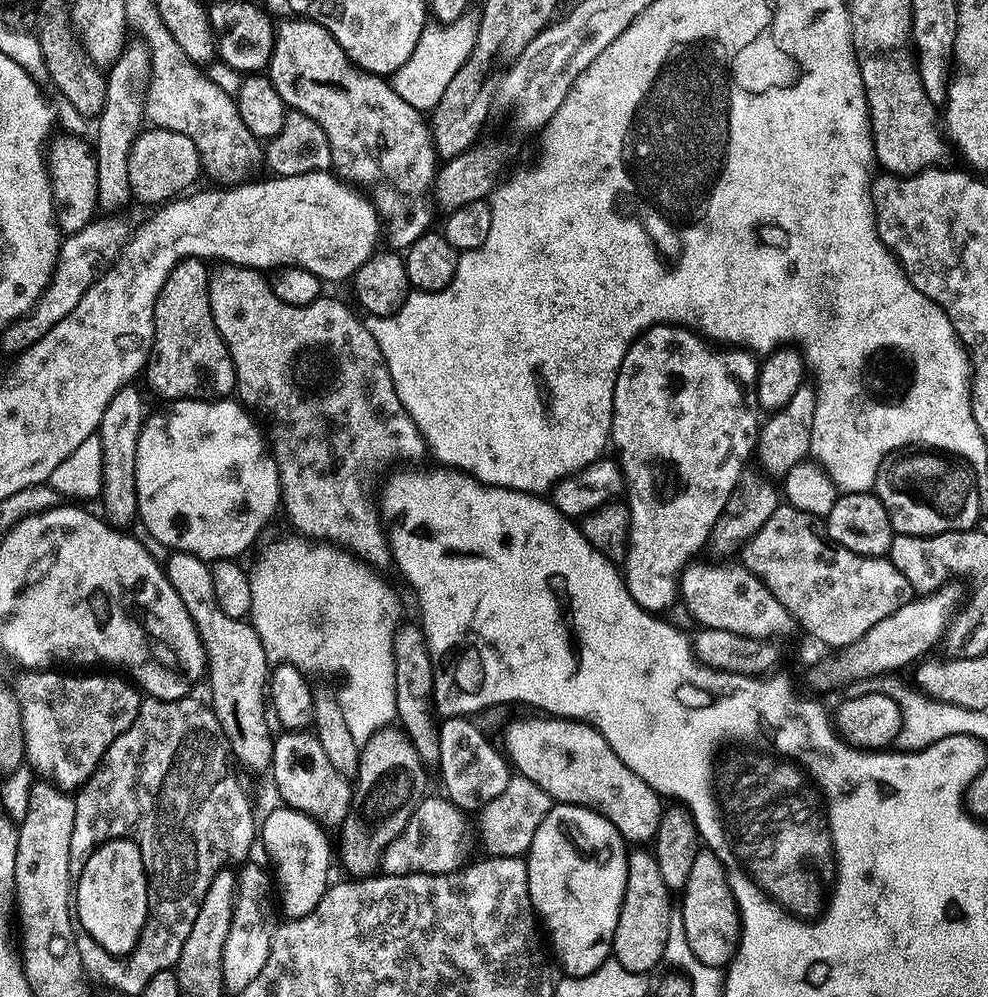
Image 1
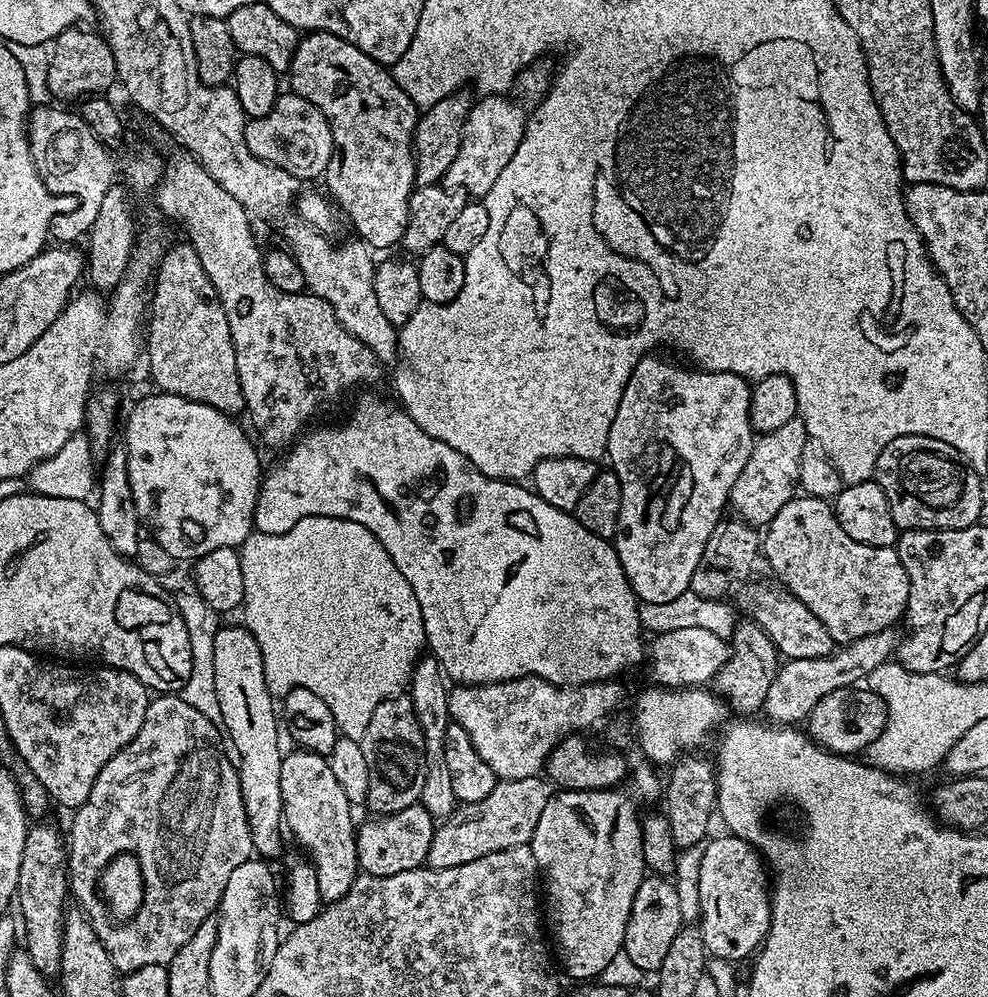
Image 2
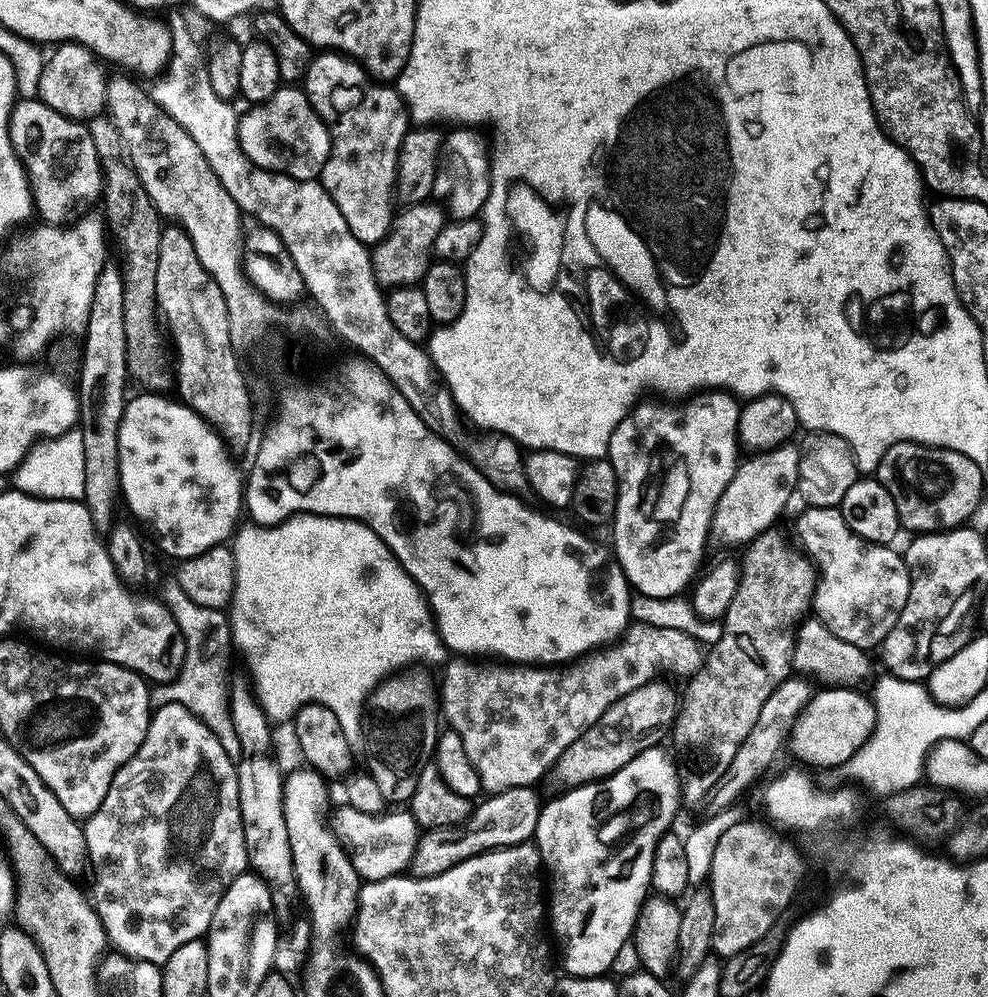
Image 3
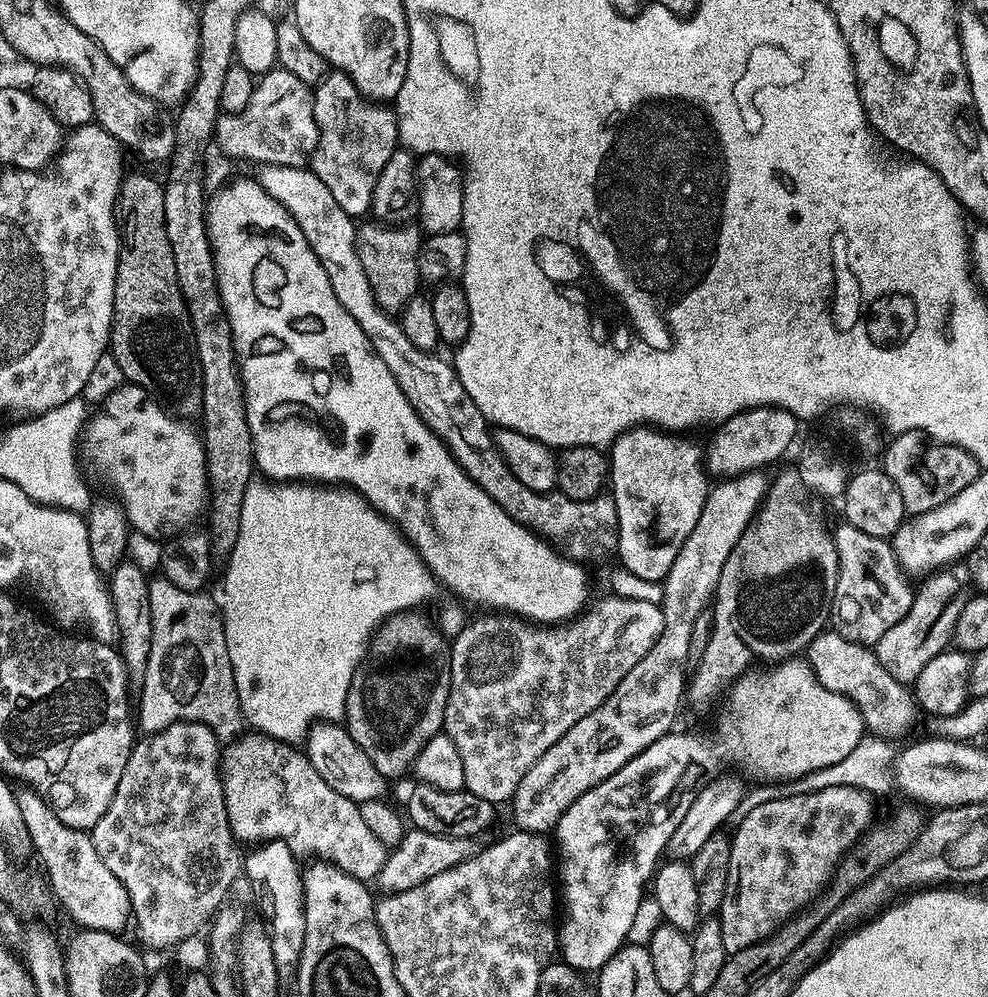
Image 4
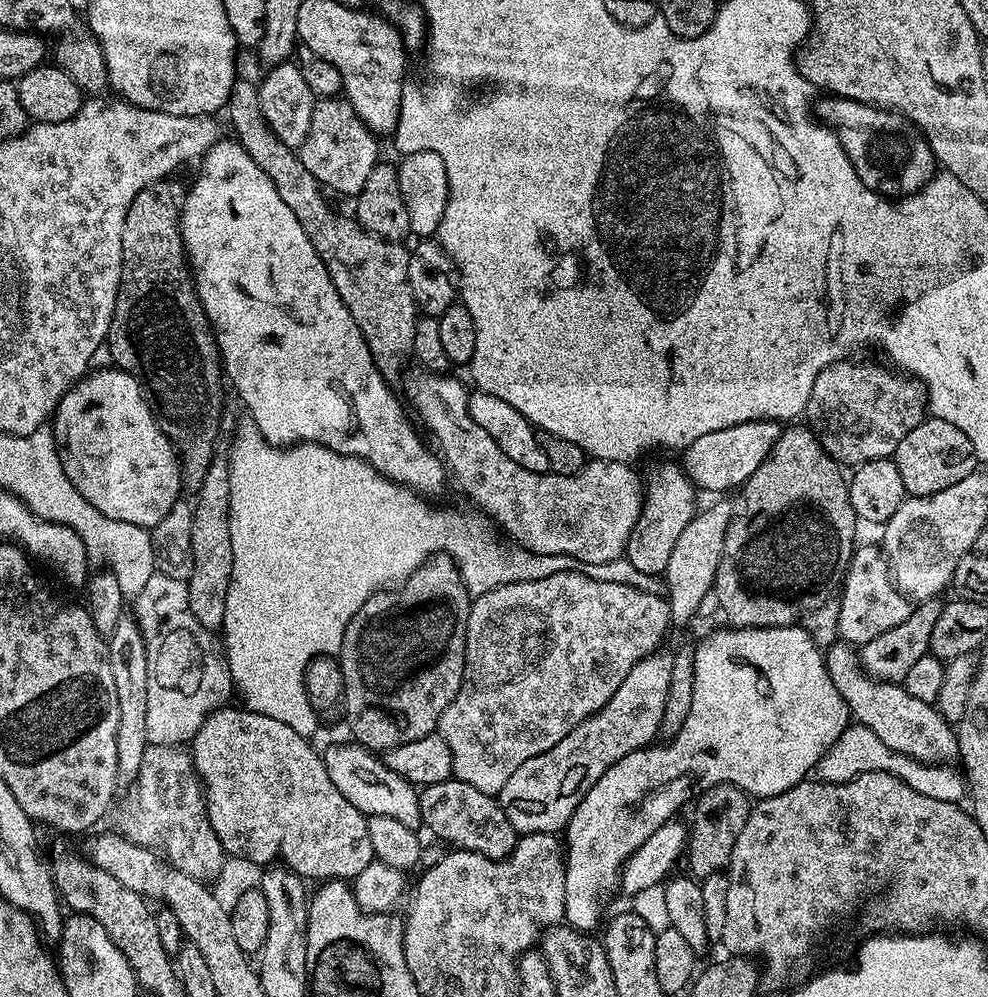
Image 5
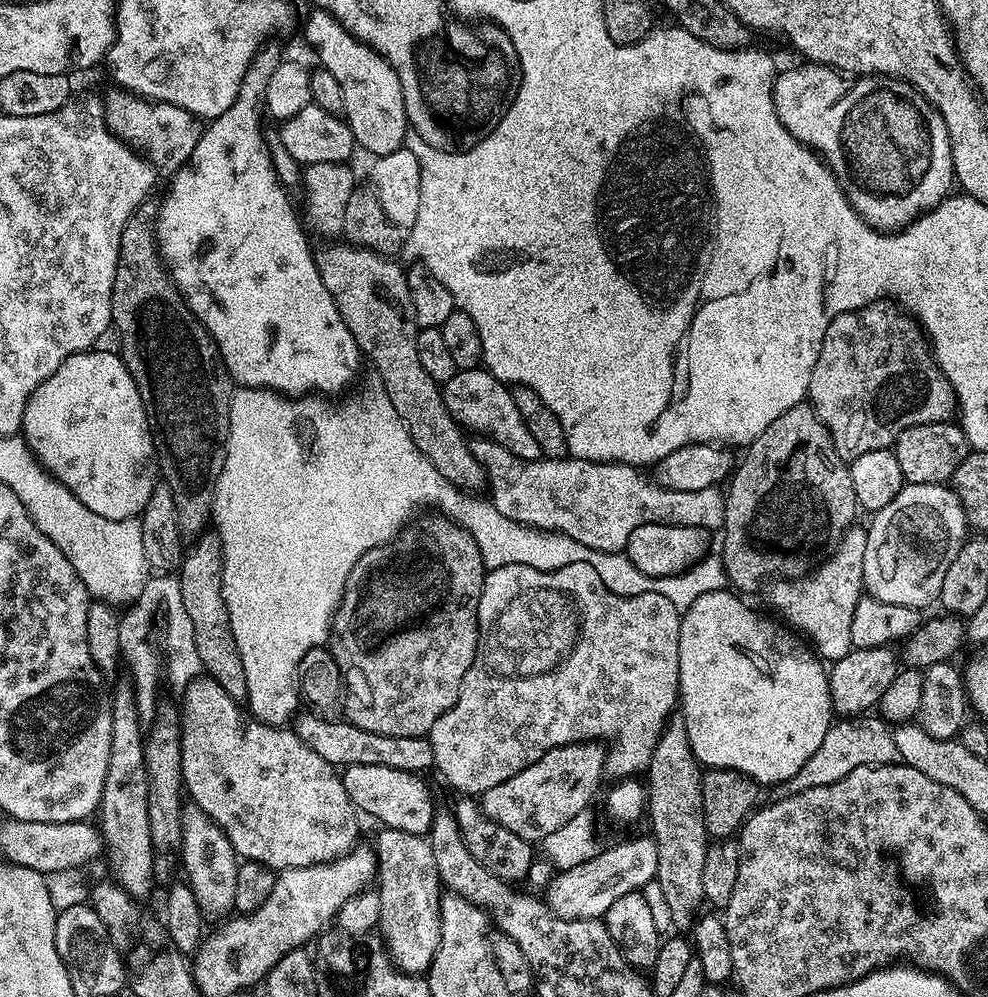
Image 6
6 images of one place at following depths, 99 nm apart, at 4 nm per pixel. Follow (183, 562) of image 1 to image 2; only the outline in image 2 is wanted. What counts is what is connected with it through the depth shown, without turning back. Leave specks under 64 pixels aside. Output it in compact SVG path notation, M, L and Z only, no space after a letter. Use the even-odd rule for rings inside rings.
M221 626L218 630L214 641L214 684L218 690L218 706L222 710L219 723L230 741L230 747L238 750L242 758L238 771L246 822L250 826L252 851L257 857L273 858L272 856L278 855L283 850L285 836L282 831L284 824L282 802L284 756L282 751L280 752L282 728L278 723L277 705L276 708L272 705L273 694L266 686L262 650L258 650L258 642L247 628Z

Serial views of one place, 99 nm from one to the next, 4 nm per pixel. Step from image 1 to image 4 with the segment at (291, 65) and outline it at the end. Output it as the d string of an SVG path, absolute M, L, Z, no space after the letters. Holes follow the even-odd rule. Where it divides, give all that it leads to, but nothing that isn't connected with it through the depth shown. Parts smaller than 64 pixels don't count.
M329 71L315 85L314 122L318 122L318 146L310 161L312 172L329 188L338 206L353 218L372 211L374 186L390 154L398 151L396 113L383 103L367 100L345 72Z

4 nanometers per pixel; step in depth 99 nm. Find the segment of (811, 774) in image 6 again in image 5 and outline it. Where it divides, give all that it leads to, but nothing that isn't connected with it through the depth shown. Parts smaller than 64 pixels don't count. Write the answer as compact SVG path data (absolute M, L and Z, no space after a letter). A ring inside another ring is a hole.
M852 722L834 742L814 769L815 779L822 780L826 784L841 784L847 780L852 780L858 774L867 772L885 772L894 774L894 778L902 778L906 786L918 790L920 794L926 794L926 798L938 798L938 802L950 802L955 804L963 801L966 796L966 780L959 771L955 772L955 767L946 764L923 764L906 754L898 754L898 750L890 750L874 730L866 726Z

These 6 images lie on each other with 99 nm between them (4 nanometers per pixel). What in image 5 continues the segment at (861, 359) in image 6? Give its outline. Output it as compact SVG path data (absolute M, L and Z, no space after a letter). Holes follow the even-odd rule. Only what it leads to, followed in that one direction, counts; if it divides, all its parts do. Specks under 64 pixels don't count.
M845 358L826 366L818 378L814 378L814 390L810 390L808 405L804 411L807 427L820 438L820 444L841 466L859 466L875 460L895 457L898 442L926 419L928 389L907 374L887 372L880 364L851 364Z

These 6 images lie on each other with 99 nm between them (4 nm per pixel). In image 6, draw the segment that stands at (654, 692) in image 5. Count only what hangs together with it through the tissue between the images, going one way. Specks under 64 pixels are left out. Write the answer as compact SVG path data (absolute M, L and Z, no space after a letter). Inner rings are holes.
M600 742L558 746L542 754L526 770L518 770L514 778L506 778L506 782L498 782L498 786L490 786L490 790L482 793L484 812L494 822L518 834L518 838L543 842L554 830L566 826L574 814L589 807L600 776L605 775L605 759L606 748Z

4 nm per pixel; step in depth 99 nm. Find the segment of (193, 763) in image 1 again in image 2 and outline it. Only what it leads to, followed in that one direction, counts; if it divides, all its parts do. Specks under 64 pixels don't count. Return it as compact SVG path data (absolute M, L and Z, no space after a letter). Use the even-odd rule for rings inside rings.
M156 694L149 699L146 718L142 722L138 734L102 768L94 782L94 790L90 792L90 798L82 807L75 809L73 816L76 817L72 820L72 836L70 832L68 875L75 881L74 896L76 900L84 897L84 901L87 901L88 912L86 915L91 920L92 927L98 927L100 932L108 932L108 944L112 944L112 948L116 948L116 944L124 944L124 936L136 936L136 932L144 932L144 928L156 928L156 932L172 932L172 936L176 936L176 949L182 950L182 946L186 946L186 941L194 935L194 930L198 930L198 926L202 926L202 922L209 919L219 909L220 899L226 890L226 882L230 882L230 873L237 866L242 866L242 862L251 860L254 856L250 826L246 822L246 810L240 789L240 774L237 765L230 762L228 748L222 739L221 729L218 727L217 721L206 718L206 714L198 714L198 710L194 710L194 706L190 706L190 702L183 700L179 694ZM120 853L133 853L137 862L140 863L144 879L144 901L141 902L140 910L135 916L119 926L114 926L108 908L98 902L97 881L100 880L104 868Z

